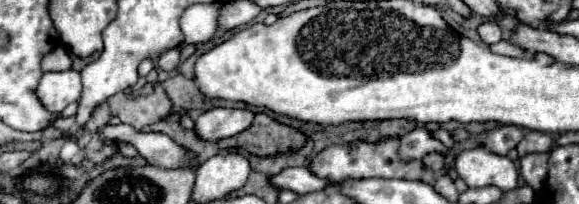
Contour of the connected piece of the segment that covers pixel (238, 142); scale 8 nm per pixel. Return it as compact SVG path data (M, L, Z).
M256 113L254 123L246 131L218 141L222 149L246 149L258 157L298 151L304 147L304 143L306 137L298 129L274 121L266 113Z

